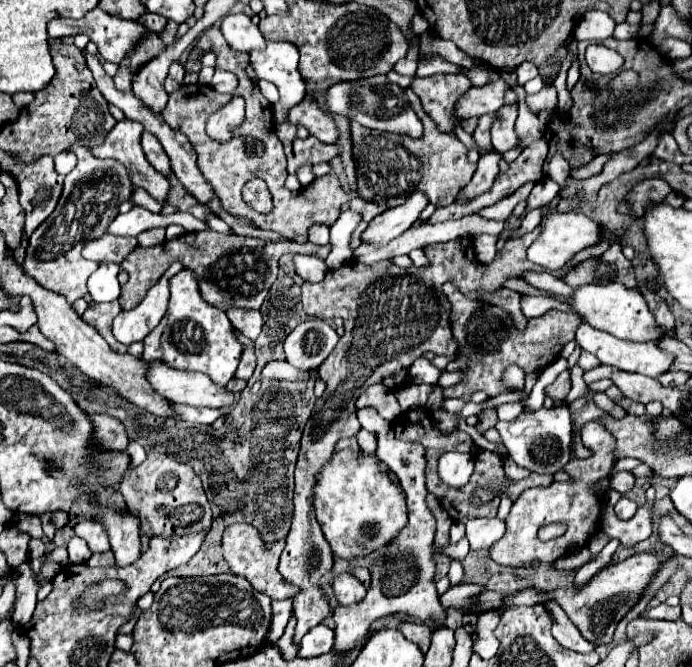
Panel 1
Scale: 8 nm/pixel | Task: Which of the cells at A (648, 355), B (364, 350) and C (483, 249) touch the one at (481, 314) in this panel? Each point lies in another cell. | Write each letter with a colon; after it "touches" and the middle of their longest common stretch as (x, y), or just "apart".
A: touches (575, 331)
B: touches (451, 307)
C: apart

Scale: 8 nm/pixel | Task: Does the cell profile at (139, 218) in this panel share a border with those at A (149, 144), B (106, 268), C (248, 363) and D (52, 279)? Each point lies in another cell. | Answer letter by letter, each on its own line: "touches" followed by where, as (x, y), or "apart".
A: apart
B: apart
C: apart
D: touches (111, 222)

